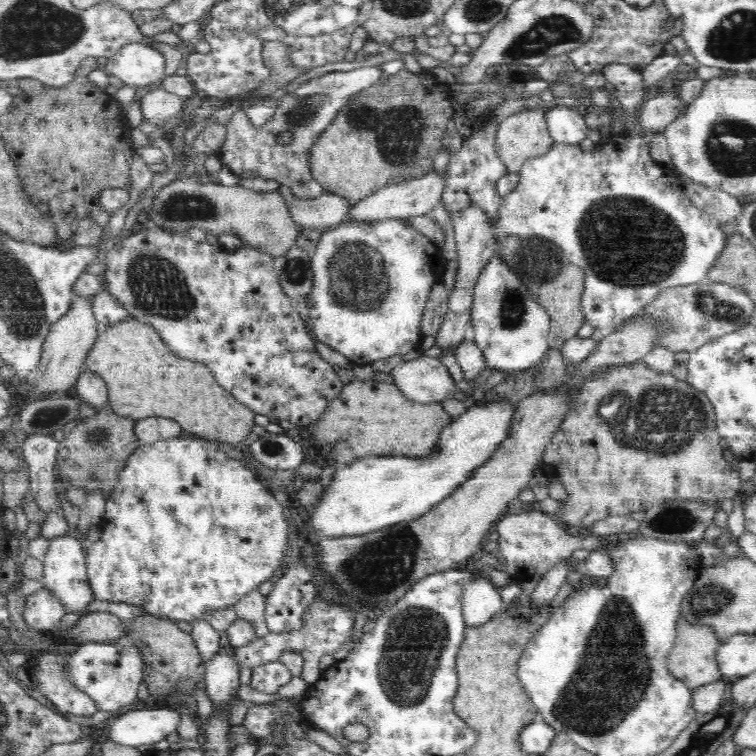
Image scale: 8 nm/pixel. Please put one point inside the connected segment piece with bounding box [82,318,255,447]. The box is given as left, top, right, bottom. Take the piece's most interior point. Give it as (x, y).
(144, 378)

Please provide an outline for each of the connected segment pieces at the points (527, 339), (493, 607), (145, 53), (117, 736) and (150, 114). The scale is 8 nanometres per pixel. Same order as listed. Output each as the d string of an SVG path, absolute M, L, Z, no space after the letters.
M500 254L485 264L473 287L470 322L475 333L474 342L482 350L487 366L511 373L524 371L542 360L549 349L549 314Z
M471 574L463 586L461 607L466 626L480 626L500 611L502 598L492 582L480 574Z
M138 42L126 44L120 52L111 56L105 70L124 81L130 87L143 87L159 83L164 76L164 55L154 50L151 45Z
M157 704L154 709L122 712L107 724L109 740L124 746L150 748L155 742L176 732L180 713L163 704Z
M161 86L141 98L144 121L152 125L163 125L177 116L183 109L185 98L164 90Z

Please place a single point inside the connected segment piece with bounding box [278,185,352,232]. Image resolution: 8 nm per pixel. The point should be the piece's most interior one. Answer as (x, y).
(325, 211)

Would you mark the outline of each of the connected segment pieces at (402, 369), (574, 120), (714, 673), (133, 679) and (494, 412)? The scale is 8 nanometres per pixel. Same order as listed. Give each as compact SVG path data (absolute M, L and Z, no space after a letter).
M421 357L402 361L391 371L393 384L404 396L417 403L454 399L456 383L439 357Z
M555 106L545 112L547 131L555 143L580 144L589 127L586 125L584 114L568 107Z
M682 618L678 620L677 626L674 646L666 656L670 674L691 689L714 682L714 680L723 680L724 676L717 665L717 650L722 642L718 640L714 631L706 626L694 626Z
M111 641L89 642L78 645L78 648L66 656L66 668L70 671L72 683L80 691L88 694L96 701L98 710L103 710L109 715L132 704L138 686L142 682L142 653L138 647L128 643L116 644Z
M493 395L490 402L477 403L447 424L440 433L436 452L430 458L410 458L406 456L368 456L357 459L346 466L340 466L334 474L334 481L325 488L322 500L309 508L310 528L320 538L365 535L381 531L399 523L408 523L426 515L436 503L442 502L452 492L466 483L471 475L481 468L510 434L516 404L508 399L498 399Z

